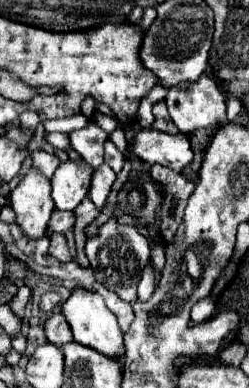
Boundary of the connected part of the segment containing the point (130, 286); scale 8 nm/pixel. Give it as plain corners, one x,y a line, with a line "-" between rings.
114,219
100,227
100,235
86,241
86,255
90,259
92,271
96,273
98,281
108,289
114,291
122,301
134,303
136,301
136,287
138,275
142,275
142,267
150,263
150,247
146,237
132,225
120,225

